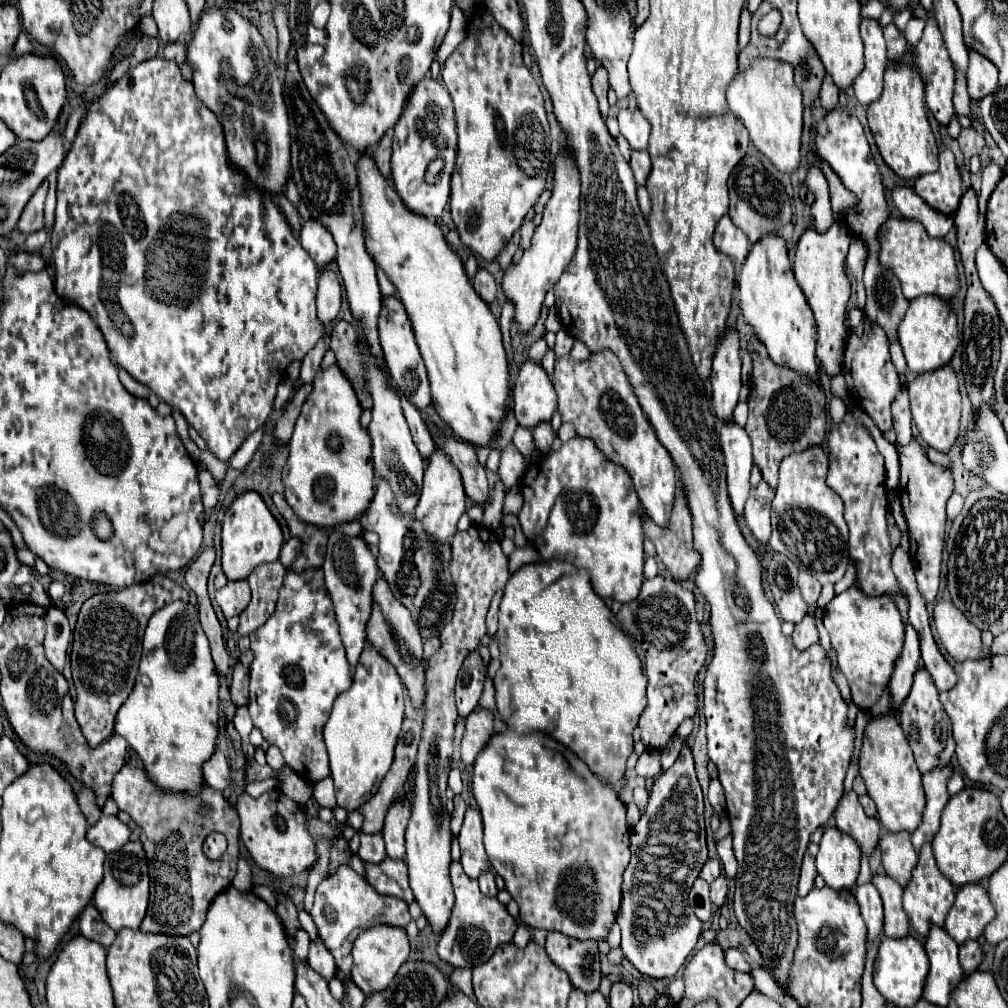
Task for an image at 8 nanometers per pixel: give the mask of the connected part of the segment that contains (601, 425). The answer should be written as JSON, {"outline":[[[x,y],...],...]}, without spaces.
{"outline":[[[612,351],[592,353],[580,363],[570,361],[570,357],[562,357],[556,361],[552,383],[558,395],[558,411],[562,413],[562,421],[572,423],[578,435],[594,439],[598,449],[610,461],[622,465],[630,473],[634,489],[648,515],[654,523],[664,527],[674,501],[676,467],[670,453],[658,441],[648,417],[640,409],[638,397],[620,365],[620,359]]]}

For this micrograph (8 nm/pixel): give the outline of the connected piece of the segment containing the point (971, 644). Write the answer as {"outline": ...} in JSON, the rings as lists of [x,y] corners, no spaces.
{"outline":[[[938,601],[934,607],[934,623],[940,635],[942,645],[954,657],[954,661],[980,659],[982,641],[980,629],[966,619],[962,611],[958,611],[948,601]]]}

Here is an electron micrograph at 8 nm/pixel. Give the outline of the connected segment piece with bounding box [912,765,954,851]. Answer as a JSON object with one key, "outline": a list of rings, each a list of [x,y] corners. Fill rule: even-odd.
{"outline":[[[946,765],[946,767],[936,767],[936,769],[922,775],[922,787],[926,793],[926,807],[924,807],[922,823],[912,833],[912,845],[916,851],[920,851],[924,841],[932,841],[938,827],[940,827],[942,811],[950,799],[948,779],[952,777],[952,773],[954,773],[954,769],[950,765]]]}

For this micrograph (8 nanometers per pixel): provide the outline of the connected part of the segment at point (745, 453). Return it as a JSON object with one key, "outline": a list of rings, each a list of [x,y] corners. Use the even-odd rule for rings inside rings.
{"outline":[[[724,421],[720,427],[720,445],[728,471],[728,493],[732,507],[742,515],[744,503],[750,495],[752,471],[752,445],[746,431],[736,421]]]}

